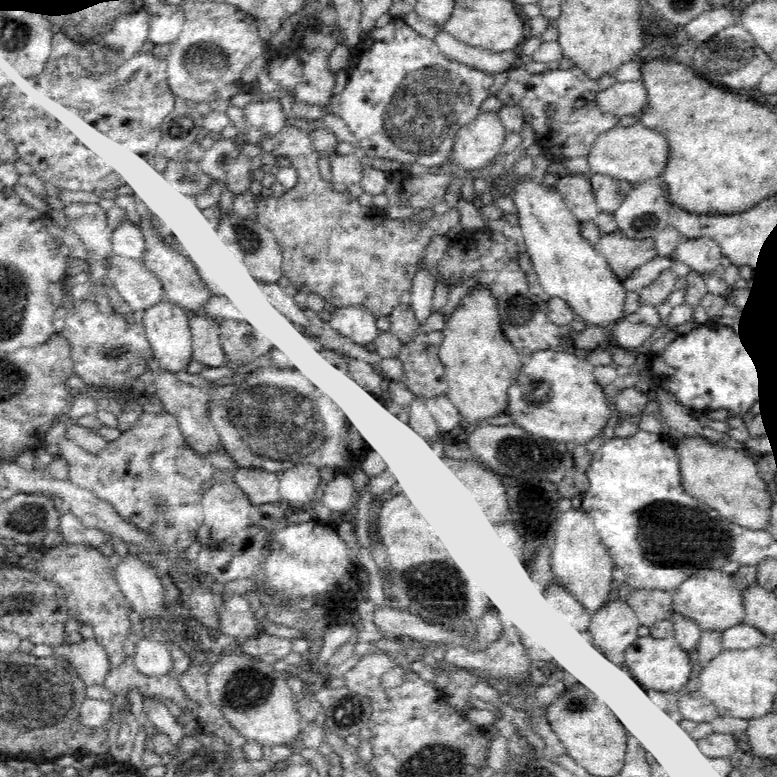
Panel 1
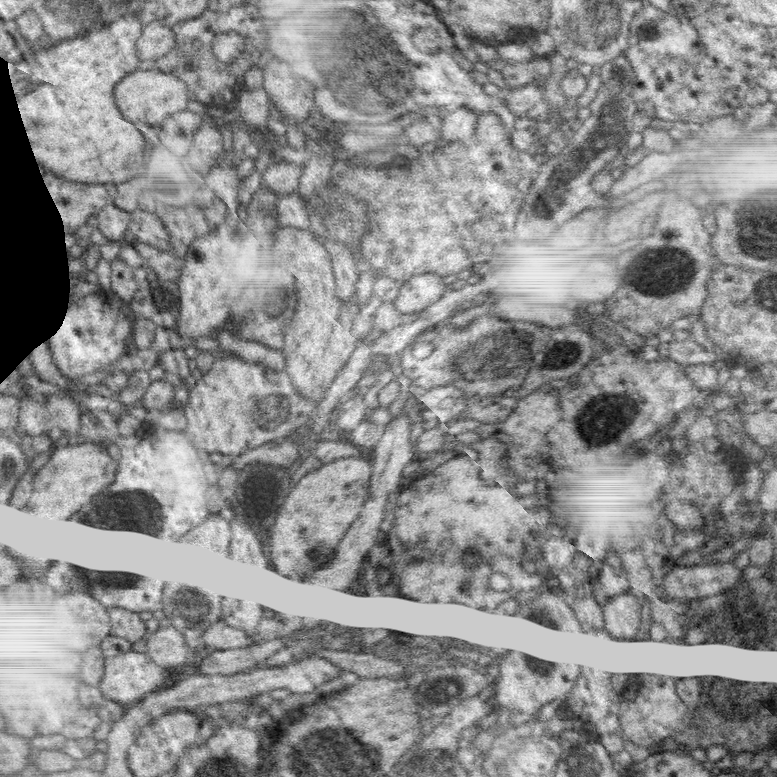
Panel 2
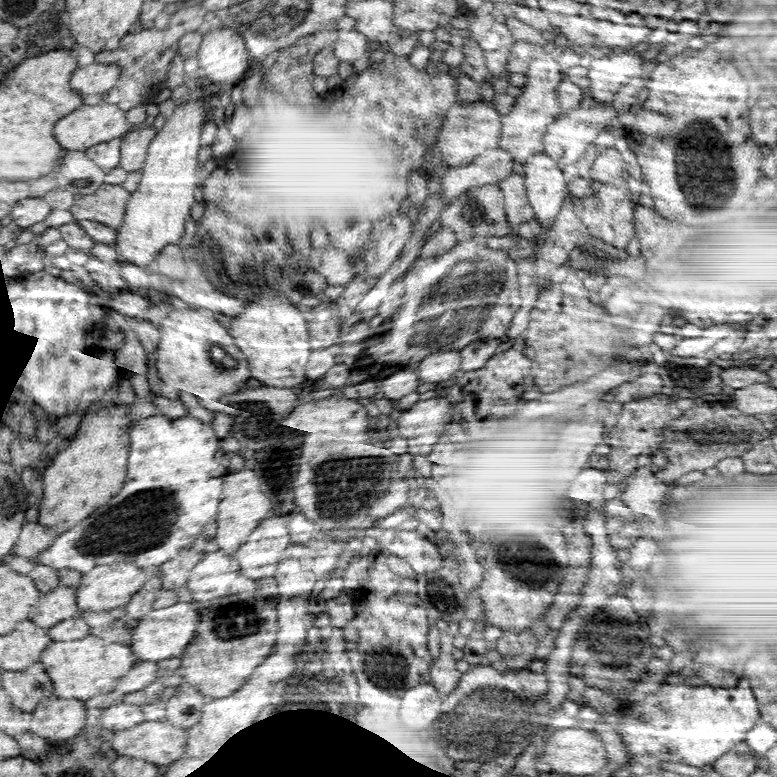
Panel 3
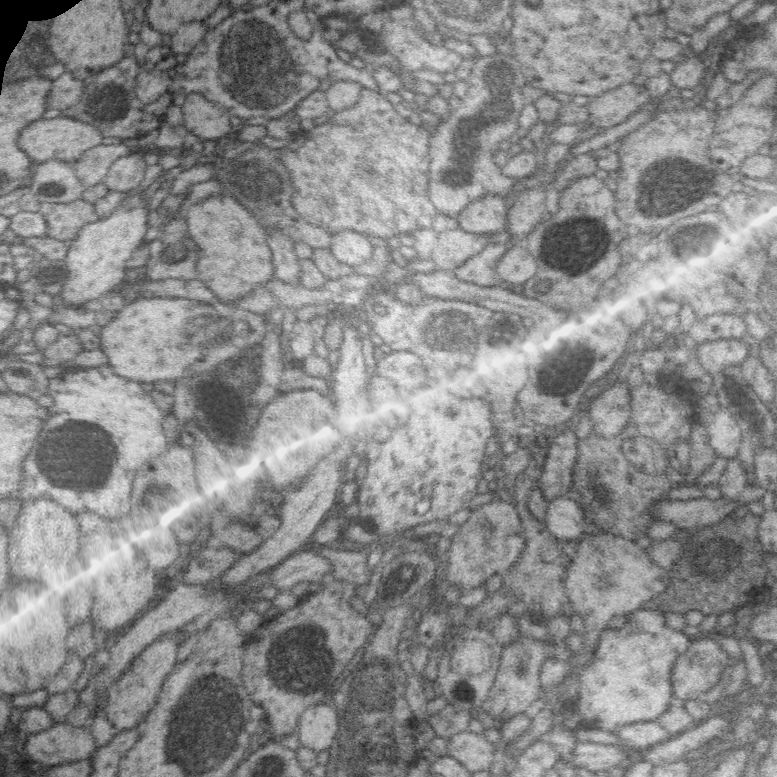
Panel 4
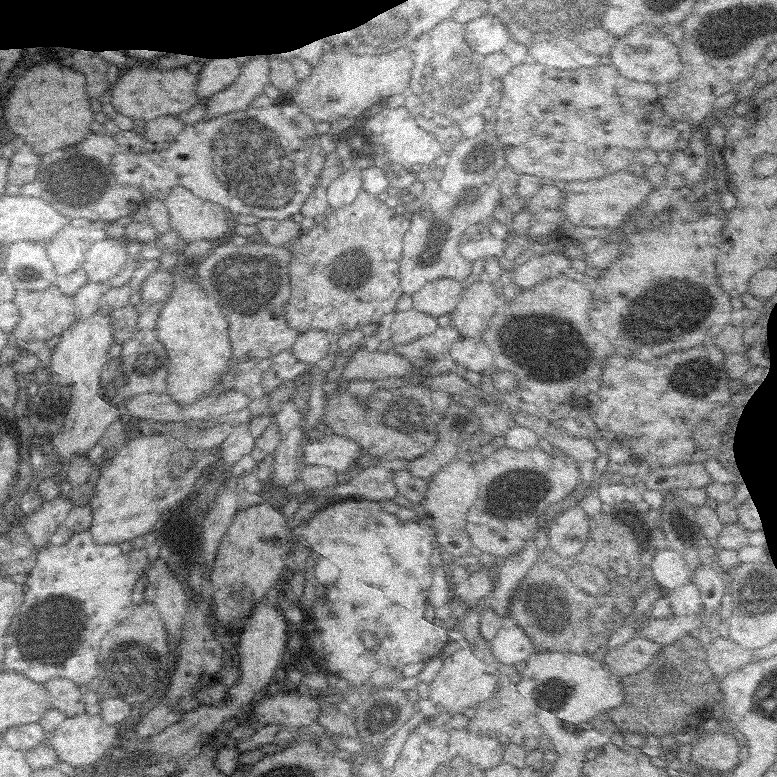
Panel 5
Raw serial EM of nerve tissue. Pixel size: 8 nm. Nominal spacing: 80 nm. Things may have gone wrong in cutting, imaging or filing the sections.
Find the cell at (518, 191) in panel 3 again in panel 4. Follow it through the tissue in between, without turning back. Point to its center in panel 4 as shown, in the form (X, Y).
(480, 272)

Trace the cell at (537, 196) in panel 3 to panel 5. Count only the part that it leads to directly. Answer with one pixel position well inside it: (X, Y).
(472, 355)

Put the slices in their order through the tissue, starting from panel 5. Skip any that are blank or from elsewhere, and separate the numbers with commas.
5, 4, 2, 1, 3

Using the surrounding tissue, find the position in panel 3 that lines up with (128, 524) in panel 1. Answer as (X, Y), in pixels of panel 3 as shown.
(599, 380)

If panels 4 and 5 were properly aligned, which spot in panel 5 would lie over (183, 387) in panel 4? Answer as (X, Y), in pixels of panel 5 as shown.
(152, 534)

